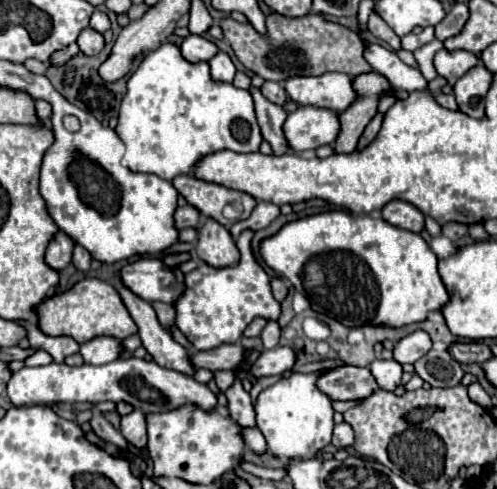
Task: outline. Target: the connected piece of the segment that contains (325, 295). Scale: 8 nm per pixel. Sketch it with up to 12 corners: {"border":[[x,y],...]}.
{"border":[[327,211],[261,257],[351,329],[451,299],[425,239]]}

